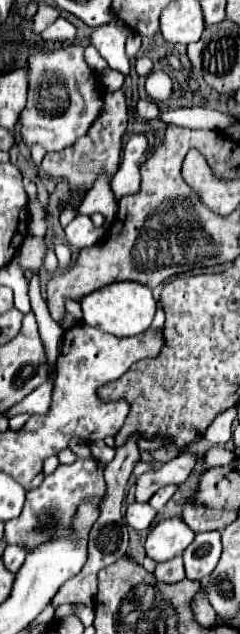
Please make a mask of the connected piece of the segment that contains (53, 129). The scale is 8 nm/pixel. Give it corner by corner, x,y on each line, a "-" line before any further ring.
71,43
65,47
57,47
53,51
37,51
37,53
27,57
29,91
27,91
25,111
21,111
21,115
19,115
19,123
21,123
21,139
29,149
33,145
41,145
47,151
63,151
65,147
73,145
79,137
87,135
89,125
93,125
97,115
101,115
103,91
99,87
97,73
87,65
83,51
85,51
83,45

